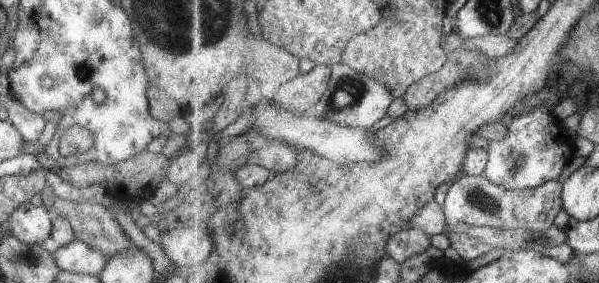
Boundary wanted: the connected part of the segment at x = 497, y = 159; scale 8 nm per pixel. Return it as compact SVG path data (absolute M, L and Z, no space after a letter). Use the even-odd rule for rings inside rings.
M537 107L535 111L517 117L508 124L505 138L489 143L489 159L484 176L508 190L533 189L559 179L563 167L574 157L577 144L575 137L571 137L559 121L547 107Z

